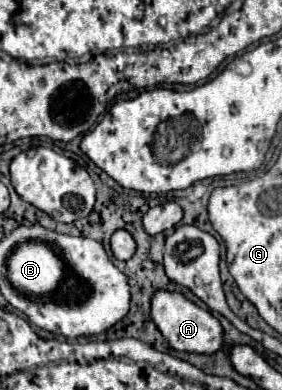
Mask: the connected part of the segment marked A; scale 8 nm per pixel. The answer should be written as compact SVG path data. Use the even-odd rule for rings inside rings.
M157 291L151 301L151 315L163 337L169 341L169 345L177 351L189 351L189 353L215 353L223 345L223 329L219 321L205 309L197 307L189 299L185 299L179 293L169 291Z

